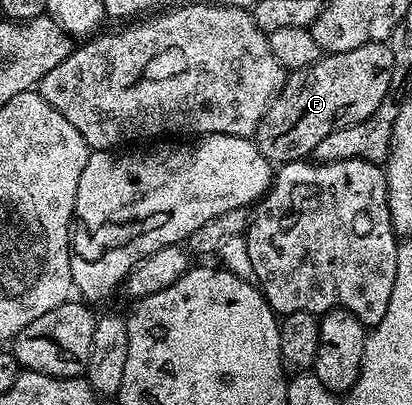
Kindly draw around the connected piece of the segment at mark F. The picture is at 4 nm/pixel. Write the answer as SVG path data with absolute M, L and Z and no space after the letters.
M388 43L364 44L355 50L331 52L322 55L317 63L290 71L286 75L280 92L273 97L269 109L263 114L255 133L257 149L265 155L266 160L274 165L290 164L292 160L304 160L312 157L315 146L340 128L363 122L379 110L379 106L390 95L389 87L393 84L395 61Z

